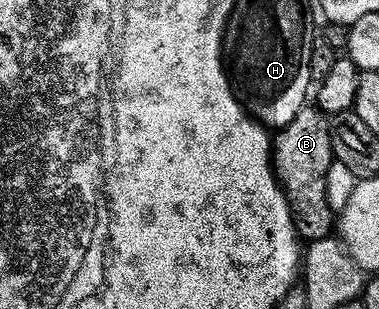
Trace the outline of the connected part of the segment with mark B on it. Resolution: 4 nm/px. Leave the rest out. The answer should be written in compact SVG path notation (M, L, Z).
M306 106L291 118L291 122L276 129L271 140L273 170L277 173L277 182L289 202L289 211L295 217L297 235L305 242L323 239L335 228L335 212L327 204L325 190L327 170L334 161L329 119L320 108Z

